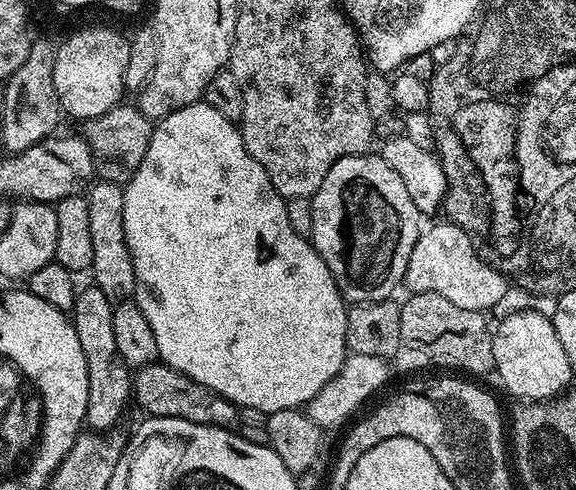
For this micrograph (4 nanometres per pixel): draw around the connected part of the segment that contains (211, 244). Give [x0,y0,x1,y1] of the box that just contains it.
[124,103,350,415]

